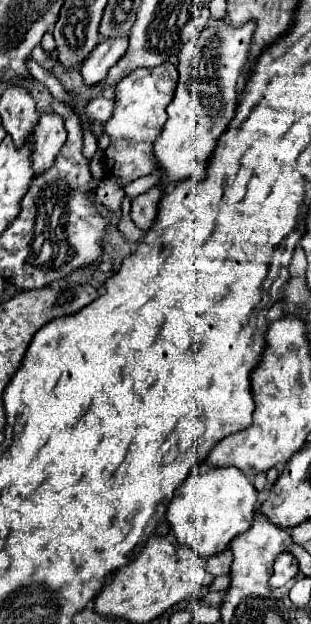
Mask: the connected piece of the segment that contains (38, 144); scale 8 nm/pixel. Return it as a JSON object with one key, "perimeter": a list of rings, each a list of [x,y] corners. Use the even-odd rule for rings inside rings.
{"perimeter":[[[44,113],[40,117],[40,123],[34,129],[34,137],[32,137],[32,169],[34,169],[34,177],[42,175],[58,157],[64,141],[66,141],[66,129],[64,129],[64,119],[56,113]]]}

